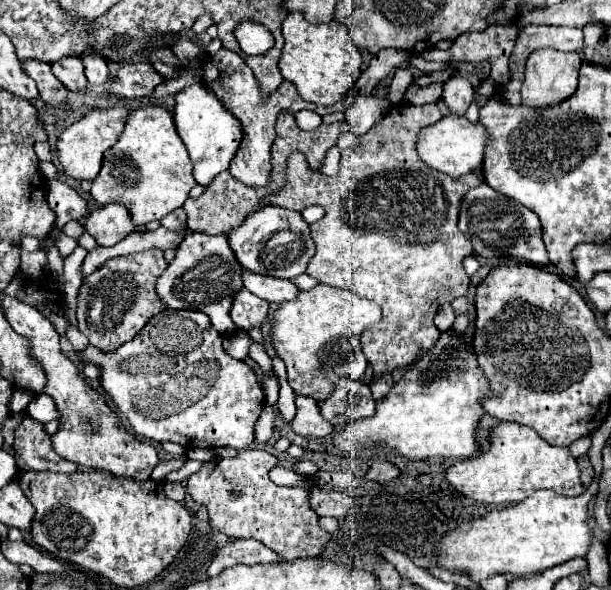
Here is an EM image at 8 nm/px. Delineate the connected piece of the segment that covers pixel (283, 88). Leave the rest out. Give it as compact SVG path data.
M219 49L213 55L207 53L201 59L201 71L205 71L205 85L215 93L215 97L225 105L225 109L229 109L229 113L233 113L243 125L243 139L241 139L241 145L239 145L233 161L229 163L229 173L235 179L249 185L249 187L263 187L263 185L269 183L269 171L271 171L269 149L271 149L271 143L273 143L275 121L277 121L277 115L281 111L287 111L287 113L293 115L301 109L309 109L309 111L315 111L319 115L325 115L325 113L349 109L347 97L343 97L341 101L337 101L331 107L317 107L313 103L307 103L299 97L295 85L289 83L289 81L283 81L273 95L263 97L259 93L259 81L255 79L253 71L245 65L245 61L237 53L227 51L227 49Z

